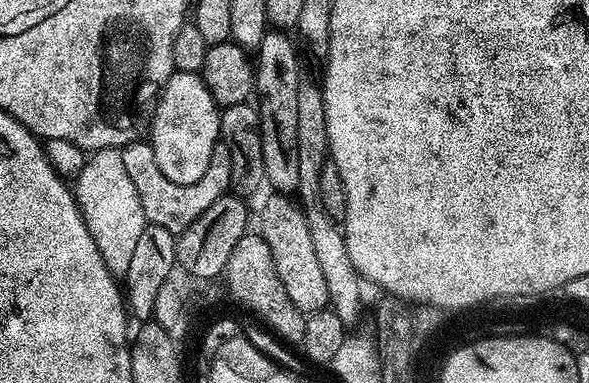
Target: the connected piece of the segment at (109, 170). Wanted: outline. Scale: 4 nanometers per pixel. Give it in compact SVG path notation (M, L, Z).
M121 148L93 150L87 156L84 171L80 171L72 188L74 196L78 198L82 218L96 239L106 266L115 275L126 274L132 251L148 222L144 207L140 207L140 195L136 195L136 186L132 184L132 179L128 179L128 171L124 171Z

